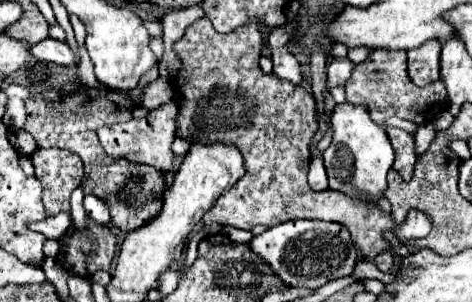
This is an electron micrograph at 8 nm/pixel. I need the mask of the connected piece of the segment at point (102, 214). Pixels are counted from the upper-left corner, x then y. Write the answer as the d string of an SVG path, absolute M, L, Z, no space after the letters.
M86 195L86 197L84 197L84 209L86 209L88 217L90 217L94 223L108 225L110 213L108 213L108 207L106 207L104 201L100 201L100 199L94 197L94 195Z

